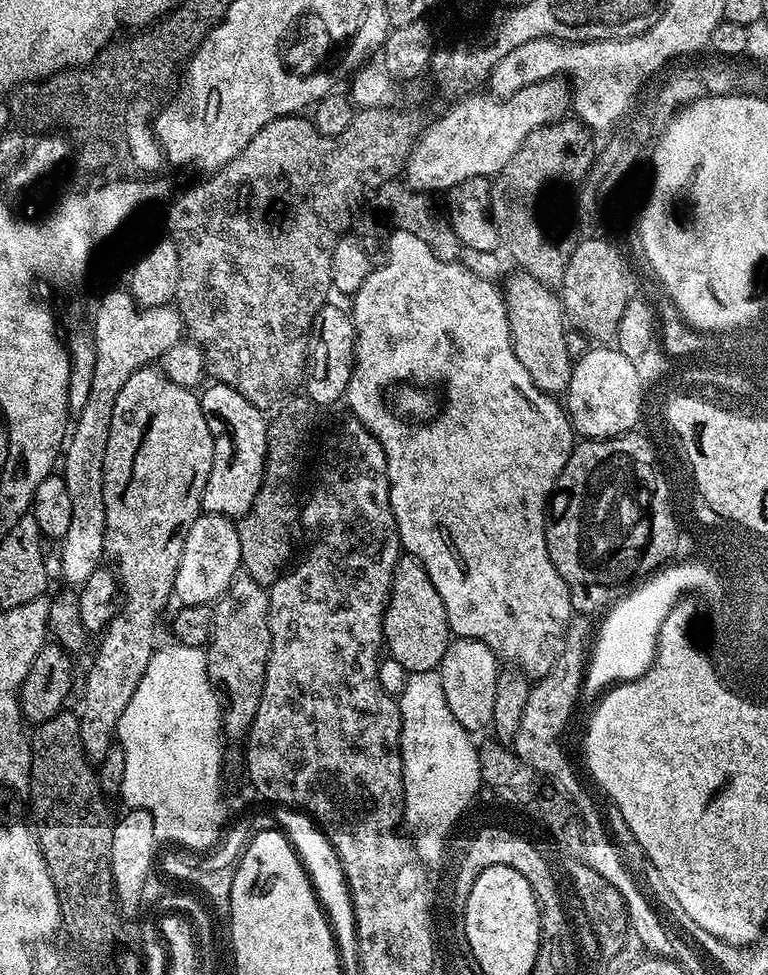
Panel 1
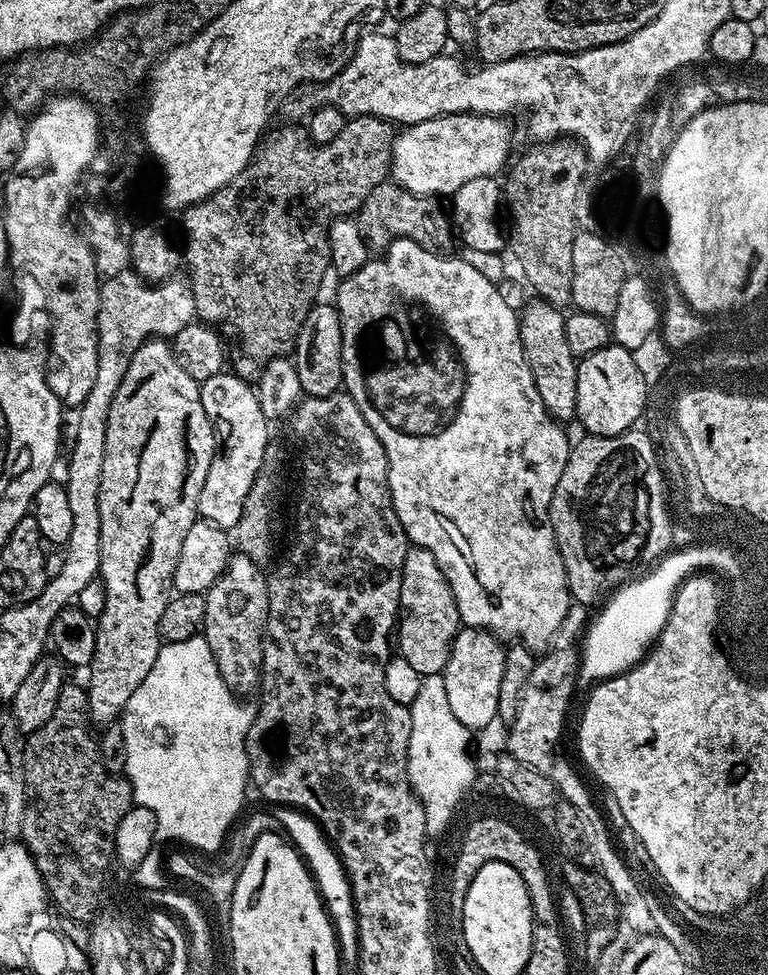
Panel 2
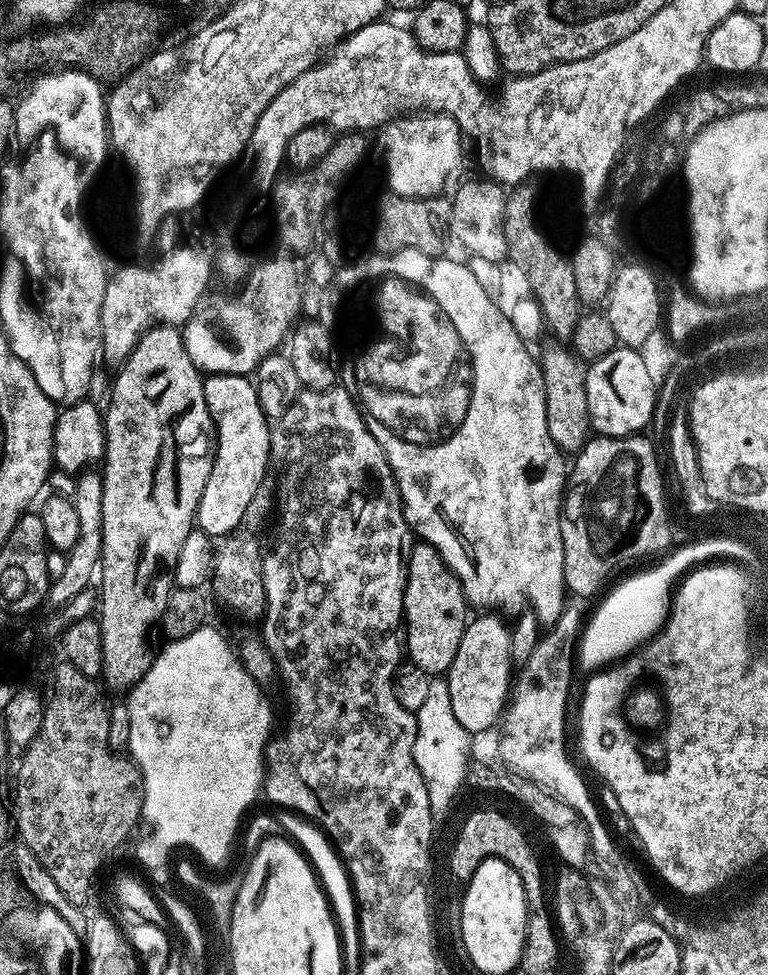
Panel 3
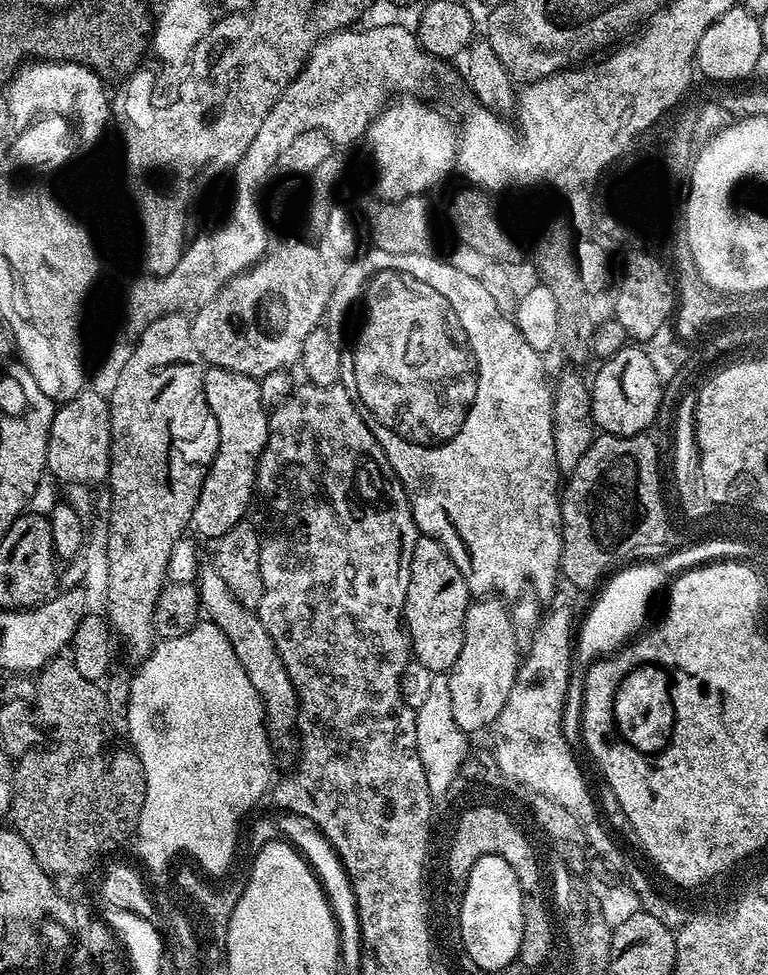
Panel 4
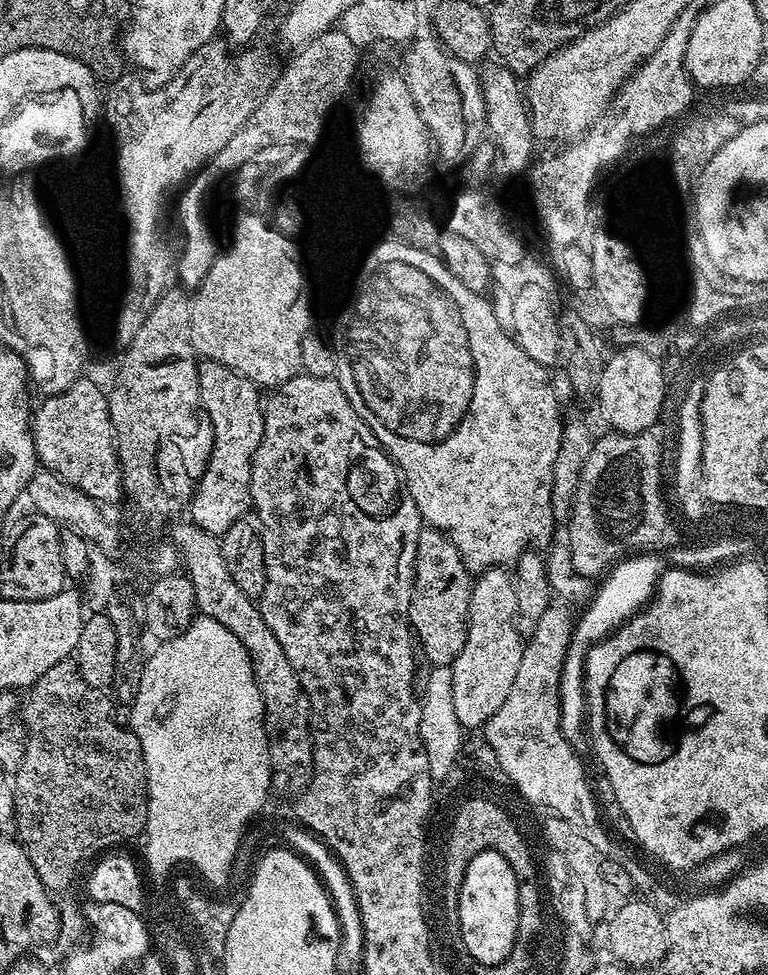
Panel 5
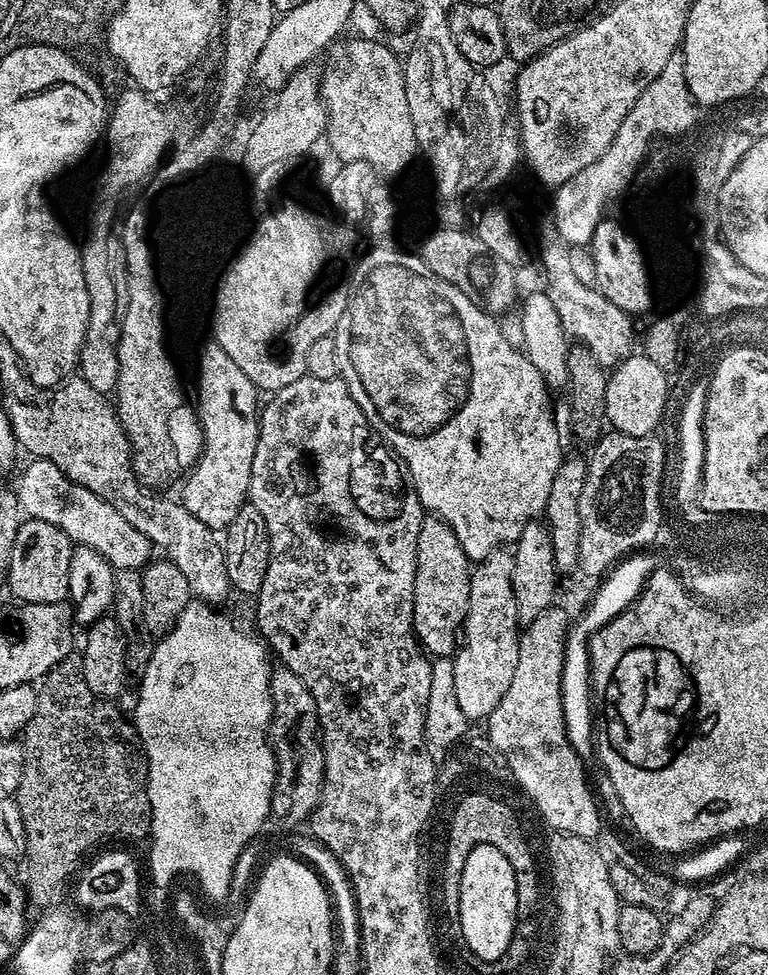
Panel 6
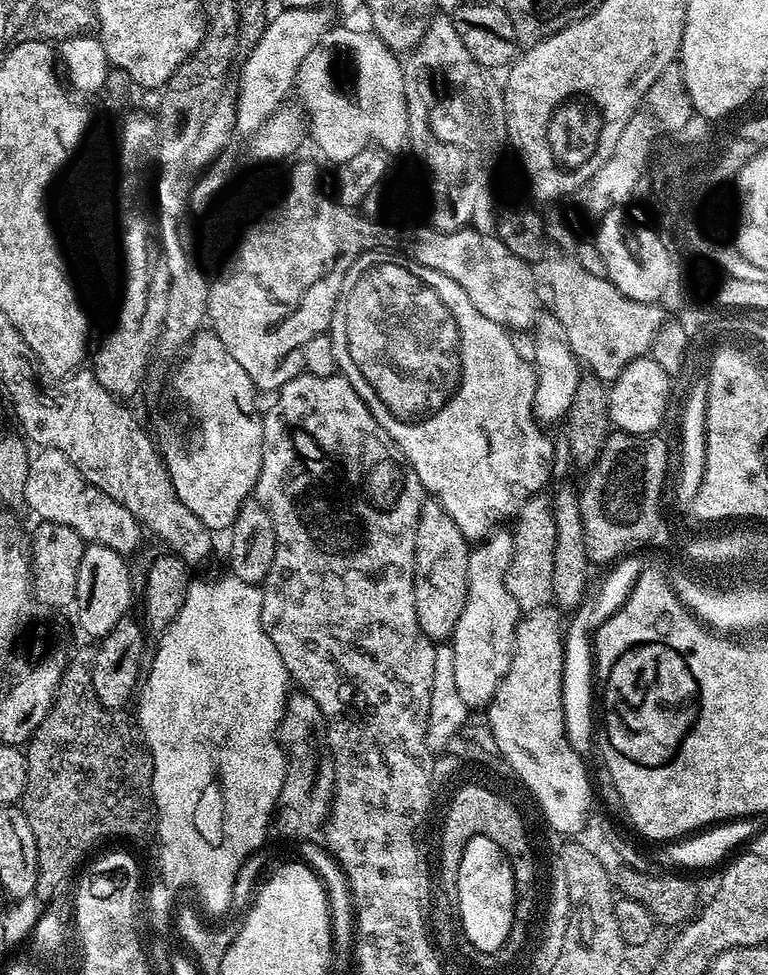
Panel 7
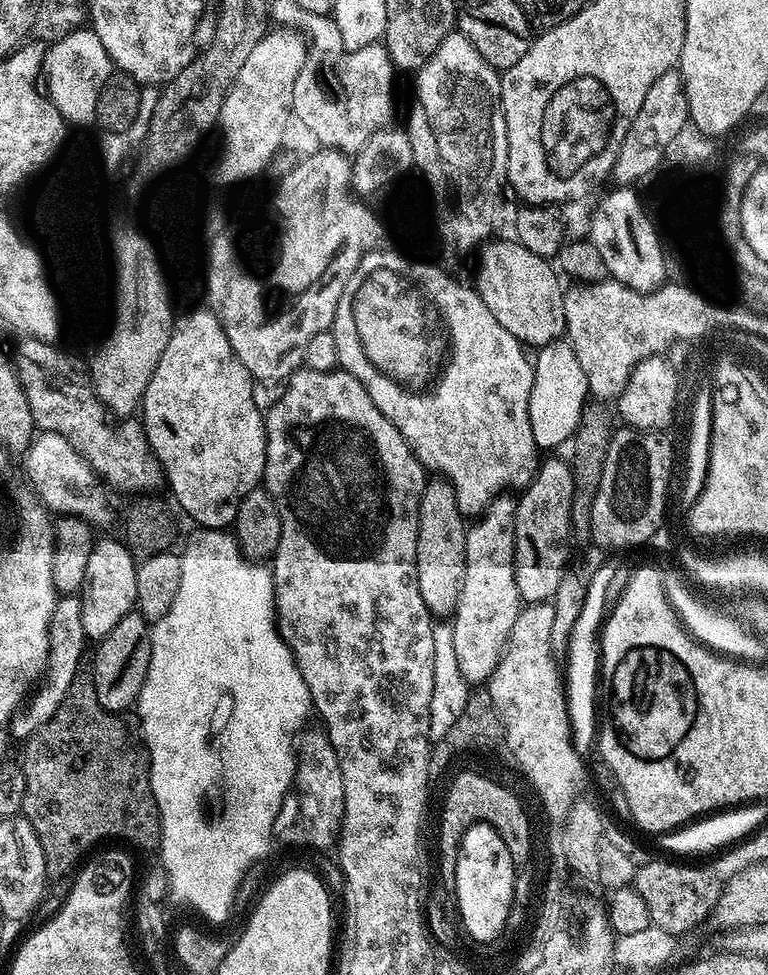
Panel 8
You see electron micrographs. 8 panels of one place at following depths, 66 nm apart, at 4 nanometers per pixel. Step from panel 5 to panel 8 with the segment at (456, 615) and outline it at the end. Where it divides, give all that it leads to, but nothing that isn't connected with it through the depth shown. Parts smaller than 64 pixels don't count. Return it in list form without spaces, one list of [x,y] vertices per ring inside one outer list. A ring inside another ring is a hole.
[[[443,478],[429,479],[424,485],[424,493],[418,506],[416,573],[418,590],[422,590],[422,602],[426,602],[426,606],[436,618],[451,617],[458,606],[466,574],[468,528],[464,520],[466,520],[465,513],[460,511],[452,485]]]

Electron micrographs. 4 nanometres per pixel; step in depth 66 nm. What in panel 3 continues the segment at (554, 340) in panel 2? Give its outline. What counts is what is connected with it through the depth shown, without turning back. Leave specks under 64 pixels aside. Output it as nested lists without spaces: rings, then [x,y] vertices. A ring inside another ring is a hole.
[[[556,347],[560,348],[548,348],[538,356],[546,394],[546,426],[561,452],[575,454],[589,439],[592,427],[586,406],[586,364],[567,347]]]

